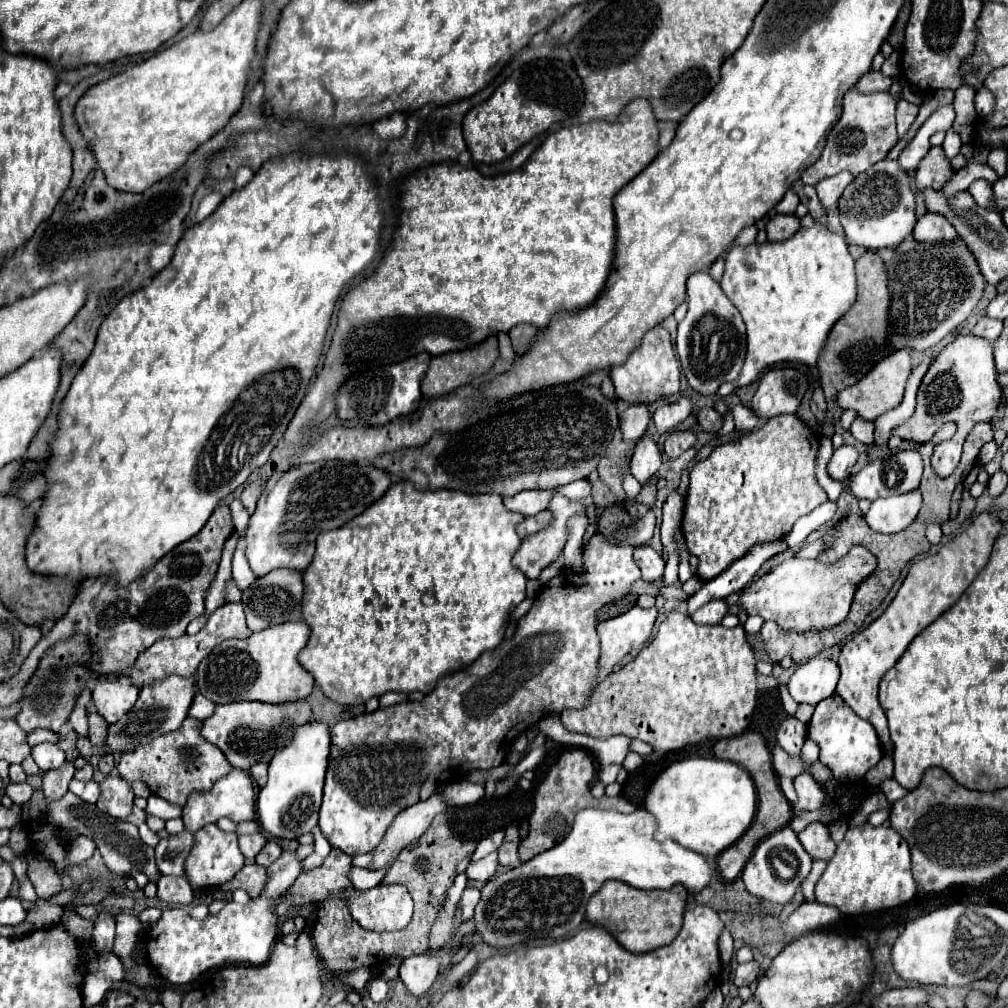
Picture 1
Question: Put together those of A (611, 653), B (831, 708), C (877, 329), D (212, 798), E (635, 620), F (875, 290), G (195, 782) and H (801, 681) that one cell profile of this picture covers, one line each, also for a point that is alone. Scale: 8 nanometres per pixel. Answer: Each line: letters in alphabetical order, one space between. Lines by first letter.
A E
B
C F
D
G
H

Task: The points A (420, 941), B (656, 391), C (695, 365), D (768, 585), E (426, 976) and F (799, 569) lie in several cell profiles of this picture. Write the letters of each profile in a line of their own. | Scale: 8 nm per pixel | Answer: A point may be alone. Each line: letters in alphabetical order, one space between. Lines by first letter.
A
B
C
D F
E

